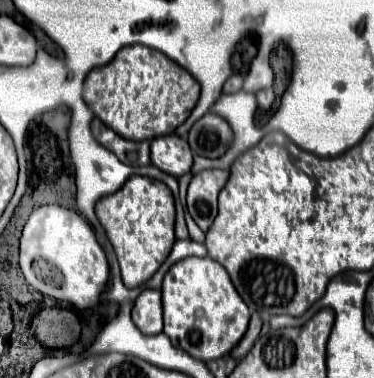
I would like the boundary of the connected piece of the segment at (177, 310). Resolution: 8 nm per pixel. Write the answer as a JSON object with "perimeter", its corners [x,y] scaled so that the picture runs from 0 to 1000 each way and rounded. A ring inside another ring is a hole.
{"perimeter":[[[505,677],[452,709],[430,757],[436,878],[457,905],[527,952],[575,952],[612,937],[660,873],[666,815],[623,762],[607,714],[559,677]]]}

